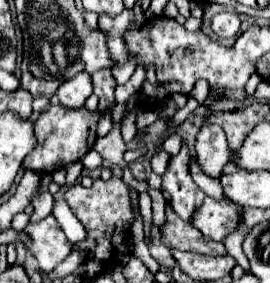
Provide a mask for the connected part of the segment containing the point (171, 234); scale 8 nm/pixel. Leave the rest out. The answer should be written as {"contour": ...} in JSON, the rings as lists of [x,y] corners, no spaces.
{"contour":[[[171,204],[165,206],[165,222],[159,228],[161,232],[161,242],[169,248],[169,250],[193,250],[199,254],[225,254],[225,246],[221,242],[213,242],[207,240],[197,228],[193,228],[191,224],[183,224],[183,220],[179,220],[179,216],[175,216]]]}

